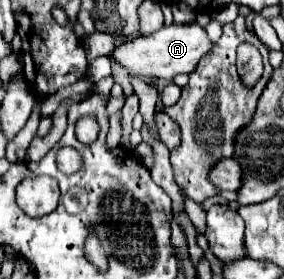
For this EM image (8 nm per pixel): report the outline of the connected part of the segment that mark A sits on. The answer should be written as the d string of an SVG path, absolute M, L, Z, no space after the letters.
M193 22L185 26L163 26L151 36L137 36L131 38L129 42L123 42L115 48L111 58L127 70L127 74L137 76L137 78L157 78L157 80L167 80L171 82L177 74L189 74L197 62L213 48L213 42L207 38L205 30Z

